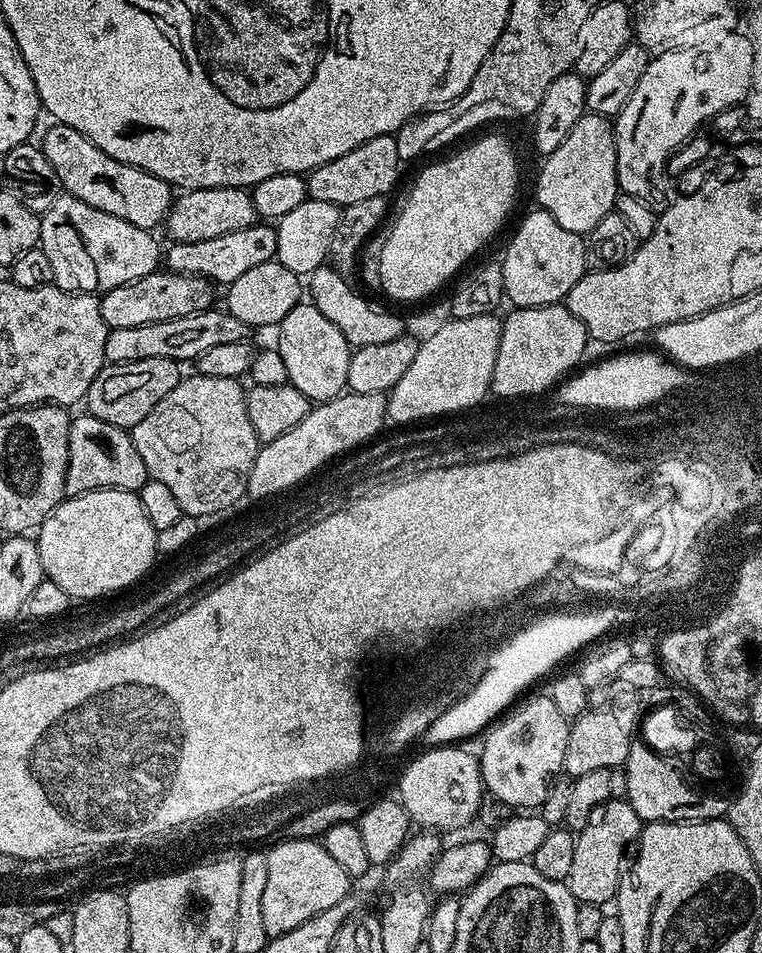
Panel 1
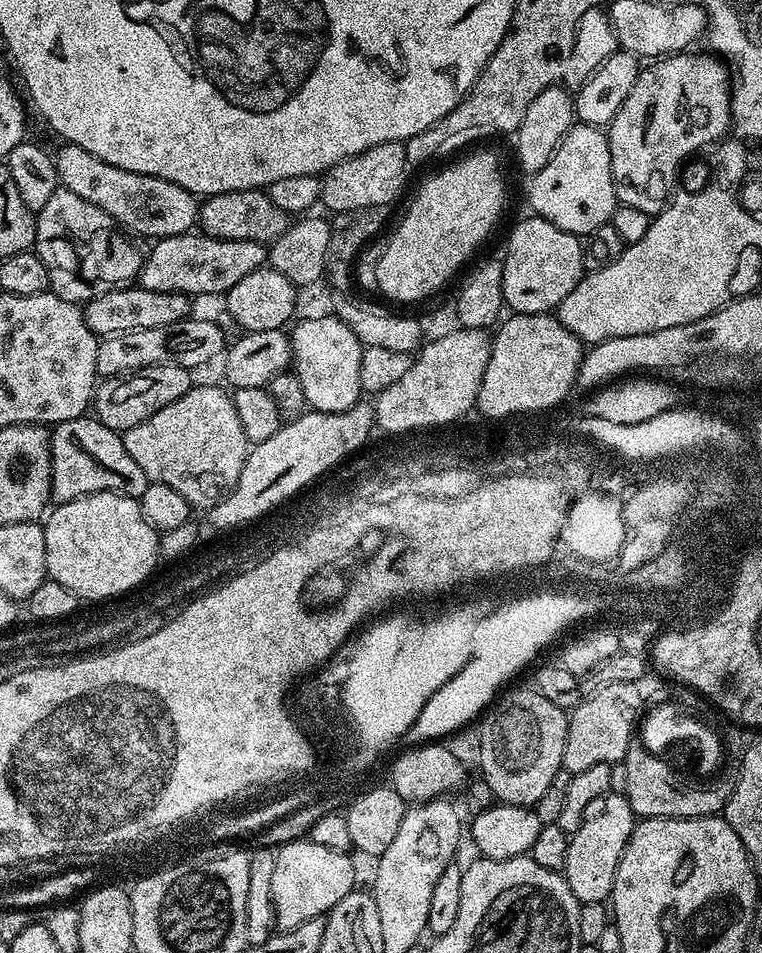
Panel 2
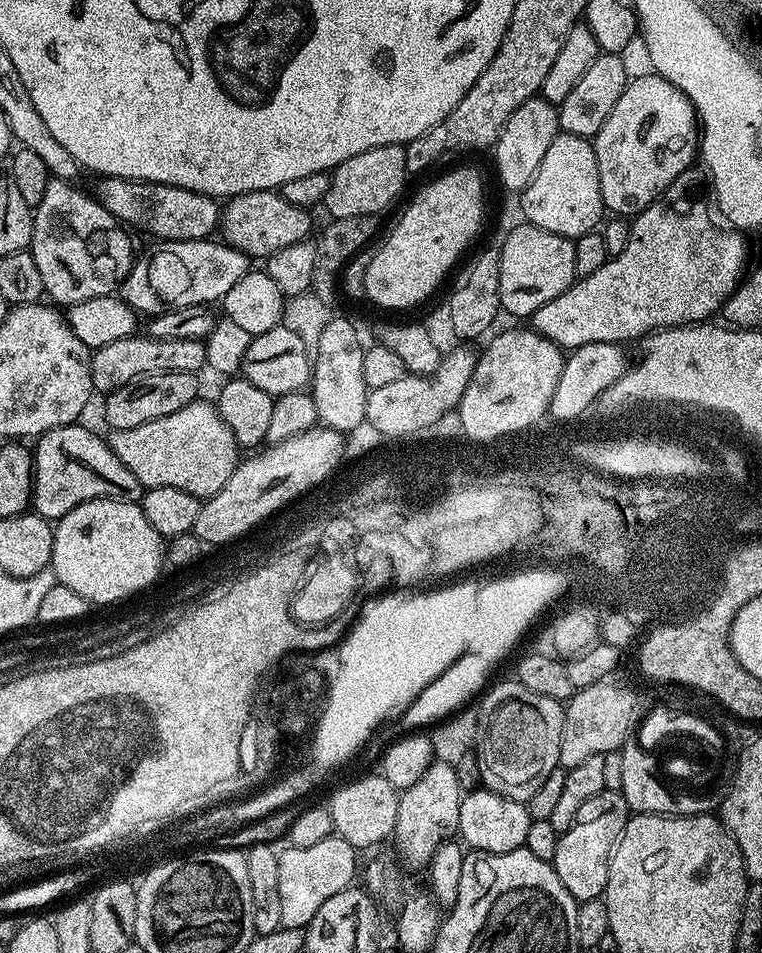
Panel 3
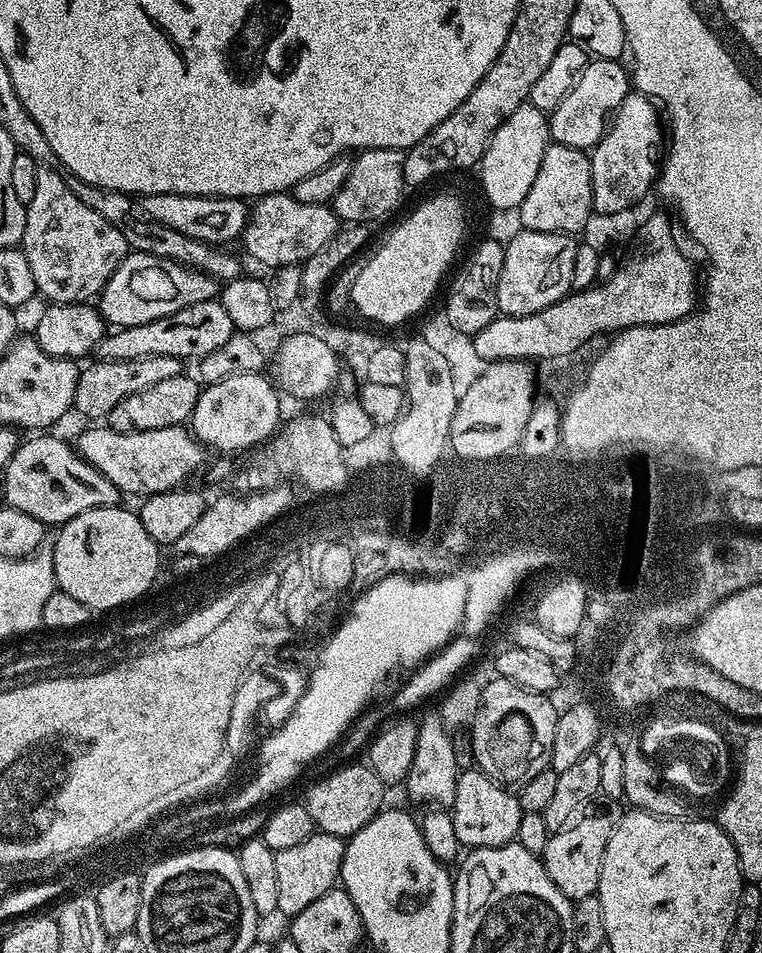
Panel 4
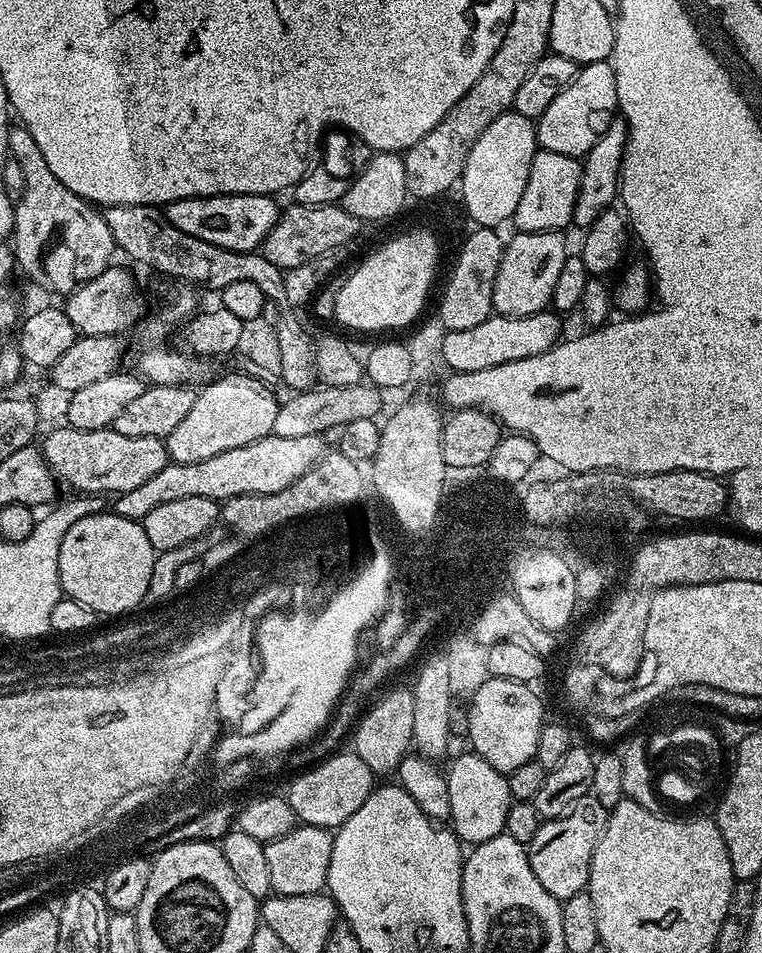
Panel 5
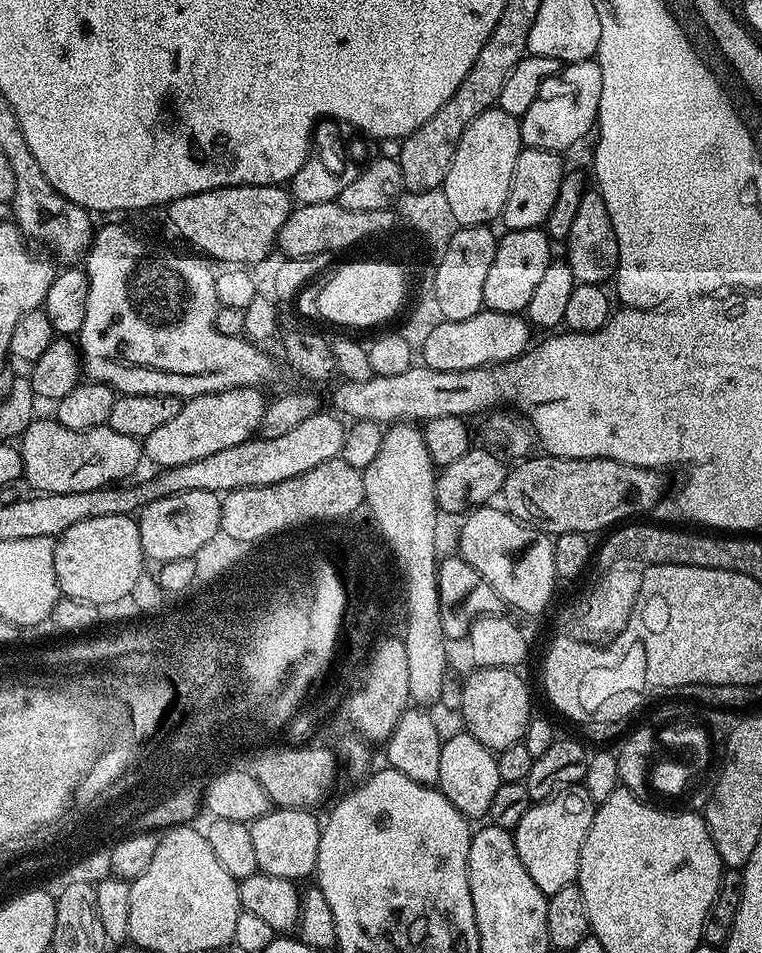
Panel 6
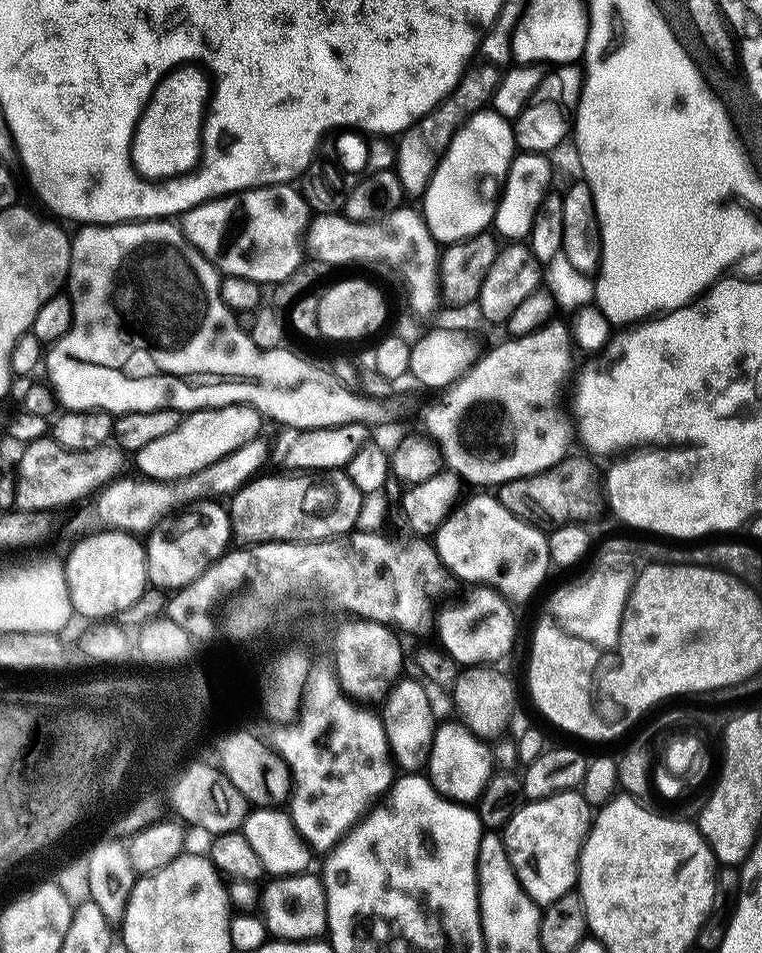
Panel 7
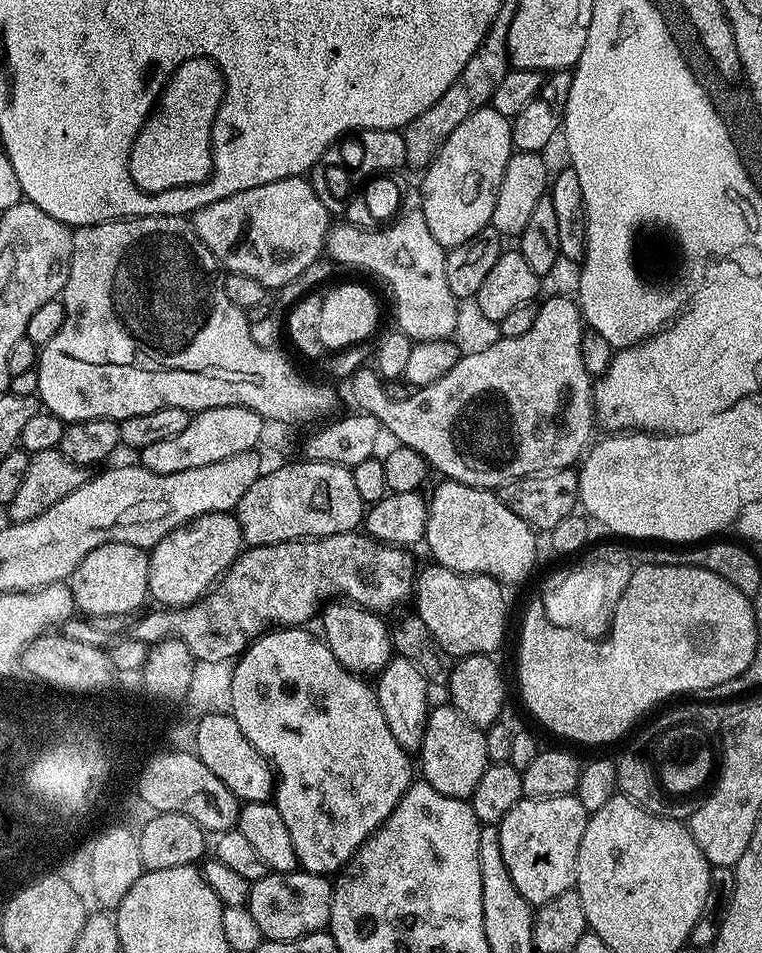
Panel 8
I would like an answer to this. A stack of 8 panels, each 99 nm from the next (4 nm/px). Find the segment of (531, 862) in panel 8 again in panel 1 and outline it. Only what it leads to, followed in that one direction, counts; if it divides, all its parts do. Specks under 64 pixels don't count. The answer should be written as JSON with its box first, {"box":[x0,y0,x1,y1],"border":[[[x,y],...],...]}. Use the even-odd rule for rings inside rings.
{"box":[566,798,641,906],"border":[[[613,798],[602,806],[594,806],[590,822],[586,822],[581,832],[575,833],[574,862],[570,865],[566,883],[576,901],[601,906],[607,905],[607,900],[608,903],[615,901],[620,881],[626,872],[630,849],[639,841],[641,827],[640,816],[628,805],[627,799]]]}

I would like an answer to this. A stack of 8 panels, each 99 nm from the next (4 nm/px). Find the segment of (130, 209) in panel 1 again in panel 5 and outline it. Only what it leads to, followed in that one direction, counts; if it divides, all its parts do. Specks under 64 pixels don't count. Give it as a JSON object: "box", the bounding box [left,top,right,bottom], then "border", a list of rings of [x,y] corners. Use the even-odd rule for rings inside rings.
{"box":[167,195,278,252],"border":[[[271,195],[266,196],[191,196],[185,200],[176,200],[167,205],[167,220],[185,231],[194,238],[200,238],[202,242],[213,243],[214,246],[224,247],[230,251],[255,252],[264,243],[264,239],[270,234],[270,230],[276,224],[278,207]]]}

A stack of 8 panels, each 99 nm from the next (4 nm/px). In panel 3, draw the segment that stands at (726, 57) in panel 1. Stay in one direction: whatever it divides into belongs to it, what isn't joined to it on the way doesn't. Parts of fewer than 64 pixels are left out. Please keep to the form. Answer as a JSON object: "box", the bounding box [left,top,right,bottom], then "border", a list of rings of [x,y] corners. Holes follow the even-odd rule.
{"box":[594,74,693,218],"border":[[[651,74],[640,76],[631,81],[624,89],[622,98],[614,102],[610,118],[602,122],[602,130],[594,137],[600,189],[604,198],[604,207],[609,213],[620,218],[632,218],[644,212],[661,199],[664,191],[671,189],[677,178],[685,175],[692,167],[692,104],[693,97],[688,97],[679,83],[665,75]]]}

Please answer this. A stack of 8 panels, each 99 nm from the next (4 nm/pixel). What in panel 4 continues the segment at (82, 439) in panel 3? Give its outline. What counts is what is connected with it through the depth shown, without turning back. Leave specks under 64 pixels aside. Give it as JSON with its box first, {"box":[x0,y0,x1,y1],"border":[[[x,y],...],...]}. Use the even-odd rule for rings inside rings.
{"box":[2,434,122,526],"border":[[[32,434],[28,441],[20,442],[9,464],[2,471],[4,477],[4,500],[7,507],[22,510],[22,514],[30,514],[30,518],[38,518],[45,526],[59,526],[70,522],[78,514],[91,508],[110,508],[119,505],[122,493],[110,478],[106,478],[88,460],[84,459],[75,447],[67,440],[59,440],[51,434]]]}

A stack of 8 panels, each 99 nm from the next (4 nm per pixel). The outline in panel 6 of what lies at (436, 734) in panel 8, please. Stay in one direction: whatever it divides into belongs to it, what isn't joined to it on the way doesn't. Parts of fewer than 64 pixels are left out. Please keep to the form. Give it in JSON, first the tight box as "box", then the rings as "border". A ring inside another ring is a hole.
{"box":[438,730,502,822],"border":[[[460,730],[457,736],[452,736],[449,740],[447,737],[443,741],[438,778],[438,791],[472,822],[476,822],[479,816],[487,817],[491,813],[502,783],[498,759],[492,749],[482,746],[482,742],[478,742],[478,738],[474,738],[467,730]]]}

